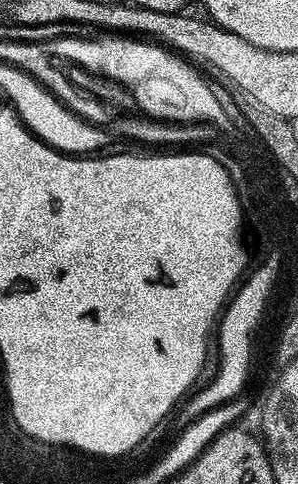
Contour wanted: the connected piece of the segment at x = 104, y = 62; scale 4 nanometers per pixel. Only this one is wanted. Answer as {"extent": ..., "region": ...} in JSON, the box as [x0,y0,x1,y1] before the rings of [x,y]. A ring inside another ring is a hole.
{"extent":[68,34,231,130],"region":[[[120,34],[99,36],[78,36],[78,44],[90,44],[92,54],[68,54],[70,60],[79,59],[86,69],[100,69],[132,85],[140,102],[144,102],[147,110],[156,110],[156,114],[168,114],[173,118],[193,117],[199,122],[203,118],[216,118],[224,130],[231,127],[231,118],[223,104],[209,84],[188,66],[190,64],[187,61],[152,42],[133,40]]]}

